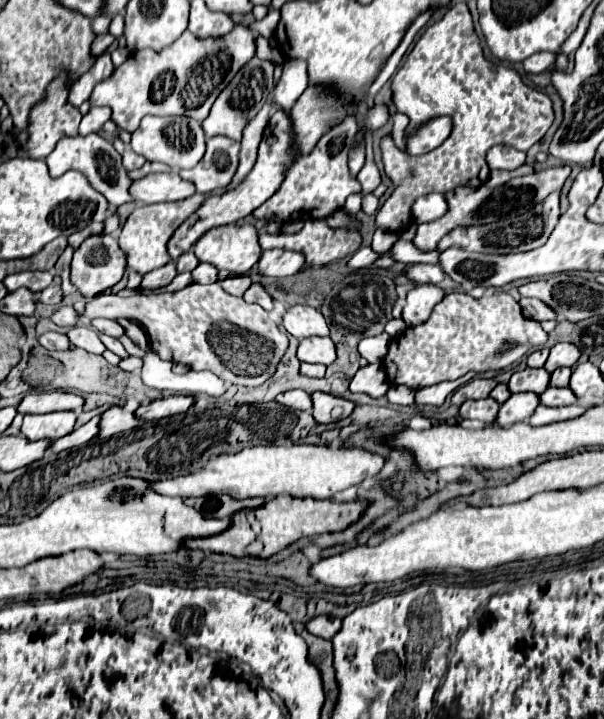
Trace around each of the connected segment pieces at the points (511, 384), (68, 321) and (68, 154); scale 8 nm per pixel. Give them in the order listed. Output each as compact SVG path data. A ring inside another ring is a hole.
M526 367L524 371L516 371L512 373L510 381L508 381L508 389L510 393L536 393L540 395L550 383L550 373L546 373L542 367L540 369L530 369Z
M60 307L52 313L50 321L58 327L74 327L78 323L78 313L72 307Z
M90 133L86 137L64 137L62 141L58 141L56 149L46 157L46 165L50 171L50 177L60 177L70 169L78 169L82 171L90 185L100 191L110 205L120 207L126 203L132 203L134 197L130 195L130 187L132 187L132 179L128 177L128 171L122 167L122 157L118 155L118 151L112 147L110 141L102 139L96 133Z

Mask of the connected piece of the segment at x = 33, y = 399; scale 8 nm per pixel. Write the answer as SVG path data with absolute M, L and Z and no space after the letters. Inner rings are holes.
M42 391L28 393L18 405L18 413L54 413L54 411L74 411L84 405L84 399L66 391Z

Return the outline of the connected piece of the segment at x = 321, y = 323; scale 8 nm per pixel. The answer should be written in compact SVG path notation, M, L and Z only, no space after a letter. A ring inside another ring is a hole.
M294 305L282 317L282 329L298 341L306 337L322 337L328 333L328 321L310 305Z

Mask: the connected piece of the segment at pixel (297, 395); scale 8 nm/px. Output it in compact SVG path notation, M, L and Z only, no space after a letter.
M292 389L292 391L284 391L284 393L278 393L274 397L274 401L286 405L286 407L292 407L292 409L302 409L302 411L310 411L310 395L304 393L302 389Z

